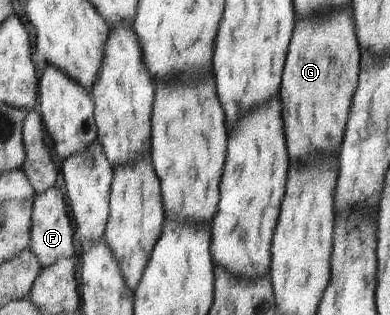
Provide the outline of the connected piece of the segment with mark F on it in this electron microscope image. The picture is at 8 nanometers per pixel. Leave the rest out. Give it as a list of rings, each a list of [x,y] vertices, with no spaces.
[[[51,188],[36,196],[34,203],[34,222],[32,227],[31,249],[38,256],[42,267],[51,267],[59,259],[75,257],[75,229],[71,223],[72,217],[67,213],[65,195],[59,189]]]

